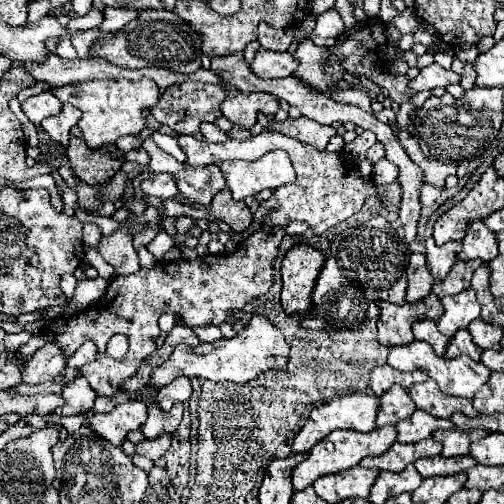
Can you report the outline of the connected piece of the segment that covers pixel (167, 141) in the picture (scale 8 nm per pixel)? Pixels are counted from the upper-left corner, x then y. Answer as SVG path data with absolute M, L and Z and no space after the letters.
M154 131L152 139L165 152L169 152L172 156L181 163L186 161L186 155L182 152L175 137L161 134L159 131Z

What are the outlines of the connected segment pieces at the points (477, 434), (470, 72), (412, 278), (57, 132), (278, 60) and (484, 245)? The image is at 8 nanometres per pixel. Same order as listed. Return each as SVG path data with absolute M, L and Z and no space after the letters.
M452 428L452 430L436 430L432 434L434 440L442 442L442 454L444 458L450 458L450 456L462 456L462 454L468 454L470 452L470 444L478 438L484 438L488 432L482 432L482 430L474 430L474 432L462 432L458 428Z
M454 58L452 62L452 70L460 74L460 86L464 90L472 88L474 86L474 80L476 80L476 72L474 72L474 66L468 64L468 62L460 62L458 58Z
M410 254L410 264L408 264L408 292L406 292L406 302L420 302L432 292L432 284L436 282L434 276L430 276L426 268L426 258L424 254Z
M64 104L58 114L42 120L40 126L50 134L52 140L56 140L60 146L66 148L68 146L68 136L70 136L68 132L70 132L72 126L76 126L80 116L82 114L78 112L78 108L74 108L72 104Z
M260 48L250 62L250 70L258 78L286 78L294 72L296 66L298 60L294 60L290 52L272 52L264 48Z
M474 220L470 224L468 234L462 240L462 252L458 258L460 260L480 258L482 262L490 262L496 256L498 256L496 234L490 232L482 220Z

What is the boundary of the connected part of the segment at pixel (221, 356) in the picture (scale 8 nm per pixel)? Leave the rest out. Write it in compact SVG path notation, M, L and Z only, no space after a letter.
M252 316L250 324L234 338L220 338L212 344L200 344L196 348L178 346L164 364L160 364L158 368L152 370L150 386L162 388L178 376L206 378L206 380L212 380L212 382L244 384L244 382L256 378L258 374L262 374L266 370L286 368L288 358L290 358L290 346L286 344L282 332L276 326L272 326L266 318Z

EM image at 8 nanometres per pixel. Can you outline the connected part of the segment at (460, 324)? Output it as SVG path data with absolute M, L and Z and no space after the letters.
M472 288L456 296L446 296L440 302L444 306L444 314L438 320L438 330L448 338L454 338L460 328L468 328L470 322L480 318L480 304Z

